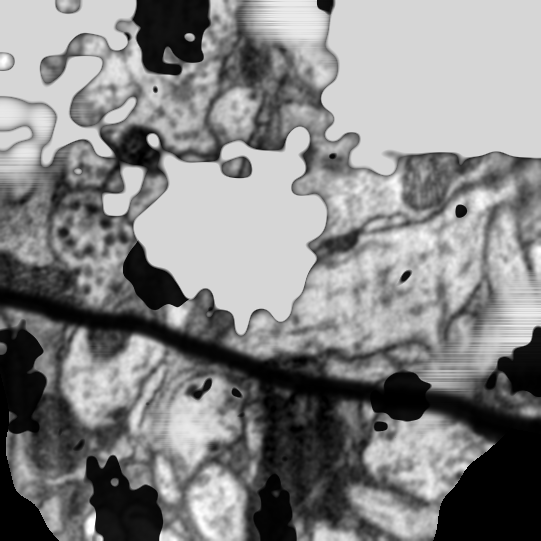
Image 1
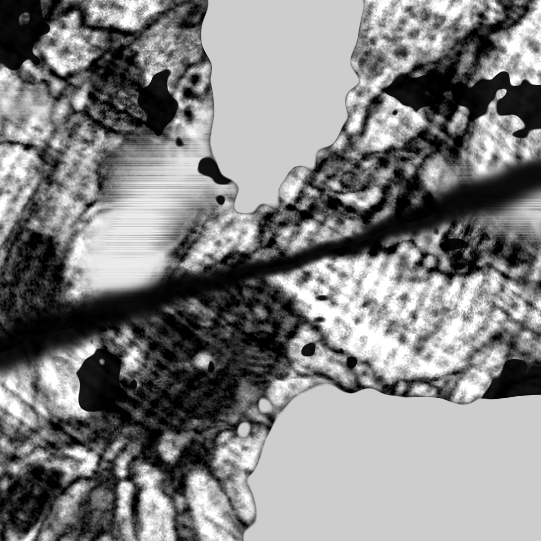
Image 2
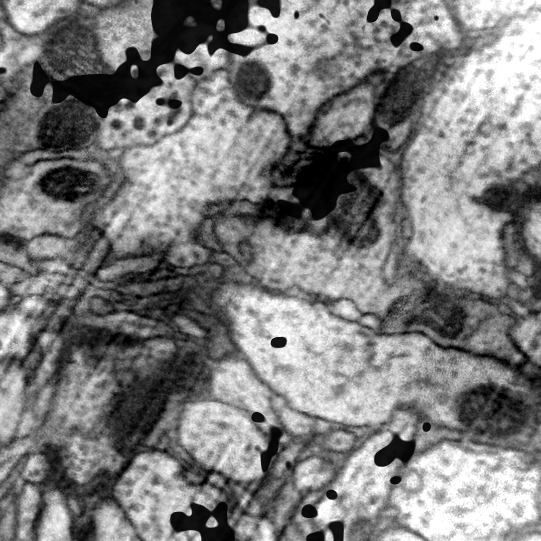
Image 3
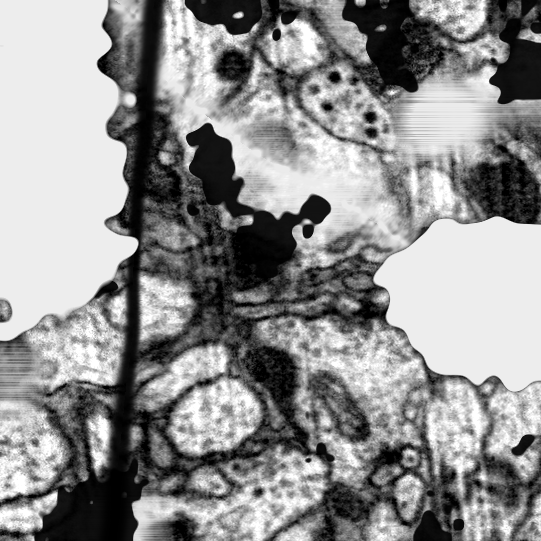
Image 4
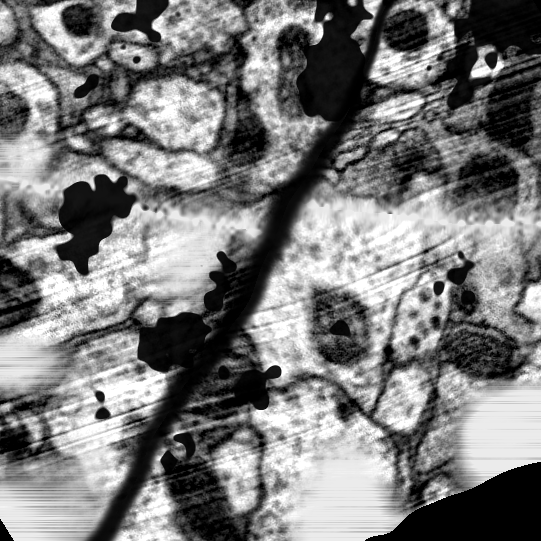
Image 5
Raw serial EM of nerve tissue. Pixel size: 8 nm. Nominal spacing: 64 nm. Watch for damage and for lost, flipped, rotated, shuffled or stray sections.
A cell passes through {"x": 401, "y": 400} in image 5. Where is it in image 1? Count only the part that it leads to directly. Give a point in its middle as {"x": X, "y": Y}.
{"x": 90, "y": 162}

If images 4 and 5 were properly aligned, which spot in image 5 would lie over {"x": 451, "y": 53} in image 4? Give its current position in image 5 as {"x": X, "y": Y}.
{"x": 529, "y": 335}

